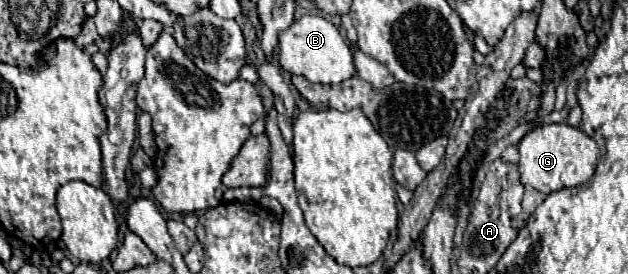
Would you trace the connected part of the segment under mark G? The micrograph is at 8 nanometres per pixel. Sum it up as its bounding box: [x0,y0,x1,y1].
[519,124,599,194]

